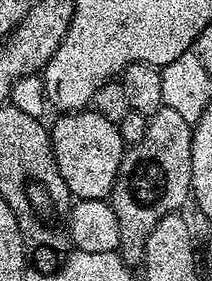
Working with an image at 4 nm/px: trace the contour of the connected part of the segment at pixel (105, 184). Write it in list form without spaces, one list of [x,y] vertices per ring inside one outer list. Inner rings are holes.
[[[96,111],[63,113],[56,119],[58,121],[49,129],[49,138],[53,140],[53,154],[55,163],[59,163],[59,175],[63,175],[70,194],[77,201],[106,200],[112,194],[127,148],[120,128]]]

